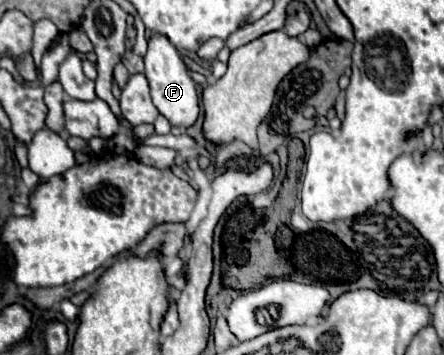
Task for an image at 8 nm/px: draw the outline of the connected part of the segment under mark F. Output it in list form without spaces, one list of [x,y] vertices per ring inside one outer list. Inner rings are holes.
[[[153,34],[149,38],[149,50],[145,56],[145,76],[147,76],[149,86],[151,86],[153,104],[173,126],[189,128],[197,122],[197,118],[199,118],[199,94],[197,94],[195,82],[191,80],[179,52],[165,36]]]

